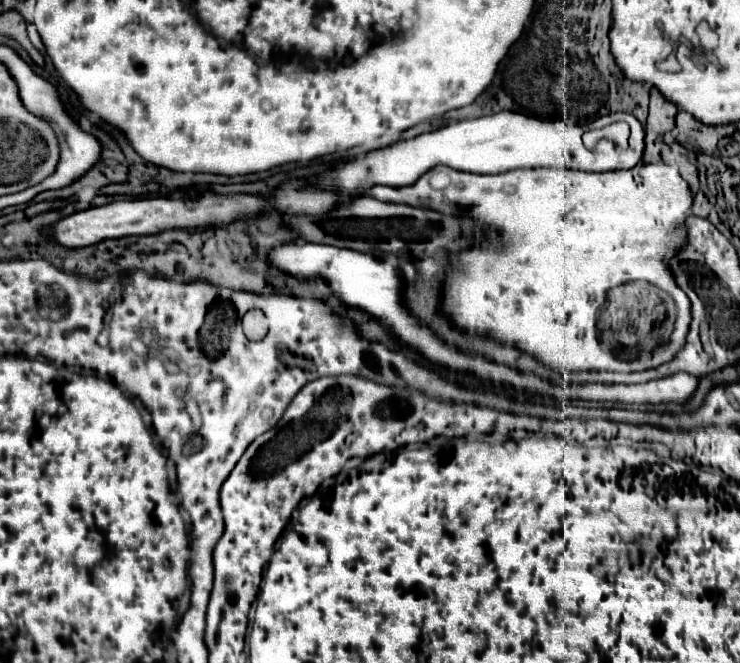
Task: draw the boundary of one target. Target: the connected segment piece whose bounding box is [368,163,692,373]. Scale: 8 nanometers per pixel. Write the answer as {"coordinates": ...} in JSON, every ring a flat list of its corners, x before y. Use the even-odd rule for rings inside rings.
{"coordinates":[[666,163,636,165,628,171,610,173,514,169,500,175,474,175,438,165,426,171,414,185,374,185,368,193,378,201,428,207,442,213,460,213,486,225,482,245,458,253,454,259,444,293,444,313,466,331,484,333,510,343,562,373,584,369,640,371,670,361,684,343,690,325,690,301,674,283,664,259,672,257,686,239,684,219,692,205,692,195,688,183],[492,239,498,239,498,245,492,245],[638,279,650,281,650,285,658,285,658,289,666,289,666,293,674,297,674,305,678,305,678,321,674,323,674,333,670,335,670,345,666,345,666,349,654,349,646,361,618,361,614,353,602,349,594,321,598,317,598,305,606,301,606,293,614,289,614,285]]}

